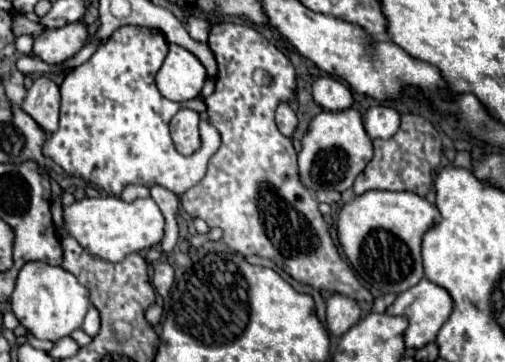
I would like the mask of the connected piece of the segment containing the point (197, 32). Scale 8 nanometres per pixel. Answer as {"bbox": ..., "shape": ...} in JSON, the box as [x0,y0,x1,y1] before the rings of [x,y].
{"bbox":[188,16,210,42],"shape":[[[198,16],[188,18],[188,34],[196,42],[206,42],[208,40],[208,28],[210,28],[210,24],[204,18],[198,18]]]}

